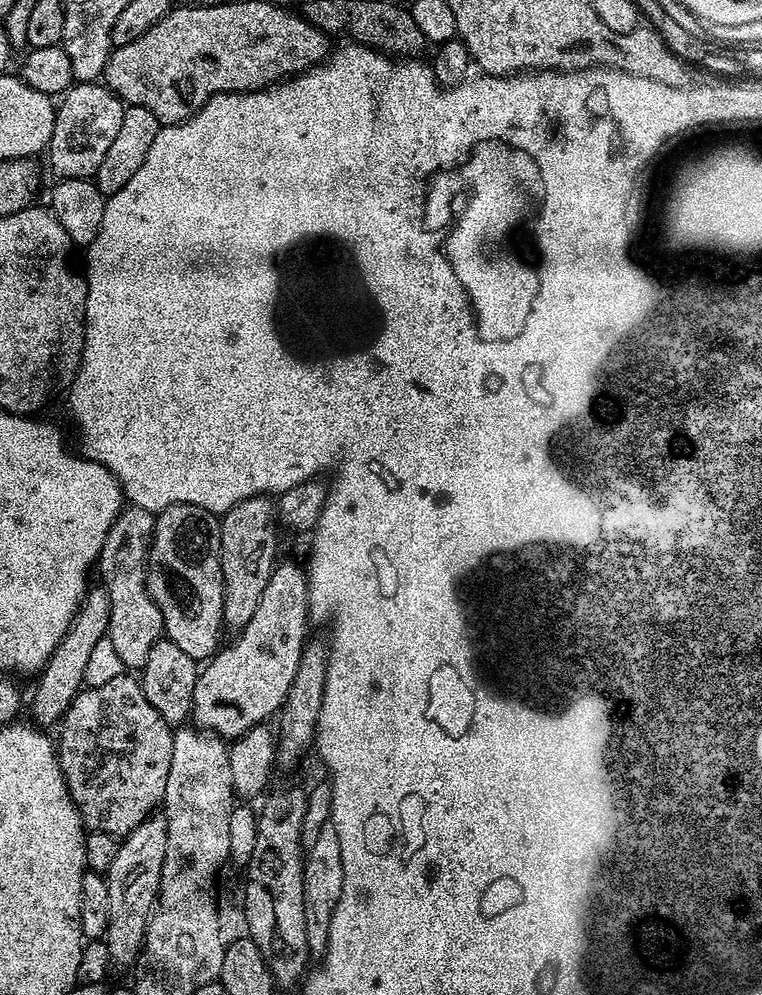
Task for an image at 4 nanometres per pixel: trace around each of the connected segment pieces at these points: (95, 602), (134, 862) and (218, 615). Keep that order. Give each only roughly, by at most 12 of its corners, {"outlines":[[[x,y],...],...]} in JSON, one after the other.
{"outlines":[[[89,587],[32,692],[37,725],[64,719],[94,646],[110,598]],[[155,812],[121,839],[104,874],[111,961],[139,957],[166,856]],[[156,516],[144,581],[163,635],[197,662],[220,651],[220,522]]]}

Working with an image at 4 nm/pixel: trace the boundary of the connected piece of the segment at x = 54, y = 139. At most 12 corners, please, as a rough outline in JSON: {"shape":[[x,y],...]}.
{"shape":[[103,82],[73,83],[46,149],[53,177],[95,177],[122,126]]}

